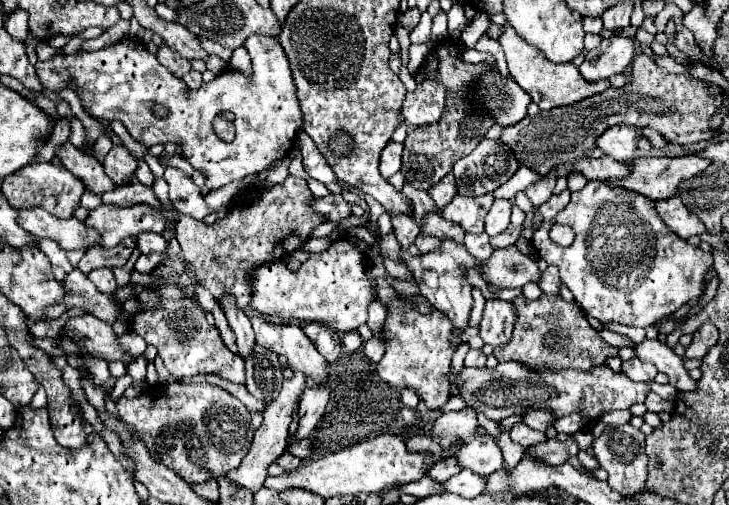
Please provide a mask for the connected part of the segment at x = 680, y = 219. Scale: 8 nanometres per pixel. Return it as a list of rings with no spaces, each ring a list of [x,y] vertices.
[[[672,196],[668,200],[656,200],[654,208],[656,208],[658,216],[662,218],[662,222],[684,240],[706,232],[706,228],[702,228],[702,222],[694,214],[688,212],[688,208],[682,204],[682,200],[678,200],[678,196]]]

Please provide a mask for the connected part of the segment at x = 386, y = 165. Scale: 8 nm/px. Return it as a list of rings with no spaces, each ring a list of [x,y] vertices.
[[[390,142],[384,150],[382,150],[382,160],[380,160],[380,174],[388,180],[390,176],[394,176],[396,172],[400,172],[402,166],[402,144]]]

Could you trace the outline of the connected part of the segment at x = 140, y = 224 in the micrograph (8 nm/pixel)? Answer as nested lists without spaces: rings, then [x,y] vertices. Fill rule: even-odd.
[[[136,204],[128,208],[98,206],[84,220],[86,226],[94,228],[100,234],[100,248],[114,248],[120,240],[136,236],[138,232],[164,232],[166,214],[148,204]]]

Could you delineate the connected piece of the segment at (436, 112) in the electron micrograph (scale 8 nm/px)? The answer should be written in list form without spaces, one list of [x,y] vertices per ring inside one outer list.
[[[432,80],[422,82],[416,86],[414,92],[406,94],[402,116],[412,126],[432,124],[442,114],[442,108],[446,108],[446,90]]]

